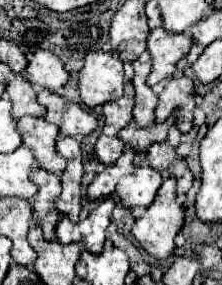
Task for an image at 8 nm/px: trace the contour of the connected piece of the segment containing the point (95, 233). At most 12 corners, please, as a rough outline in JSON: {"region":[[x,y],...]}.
{"region":[[102,200],[86,220],[58,220],[60,244],[84,244],[100,254],[114,200]]}

